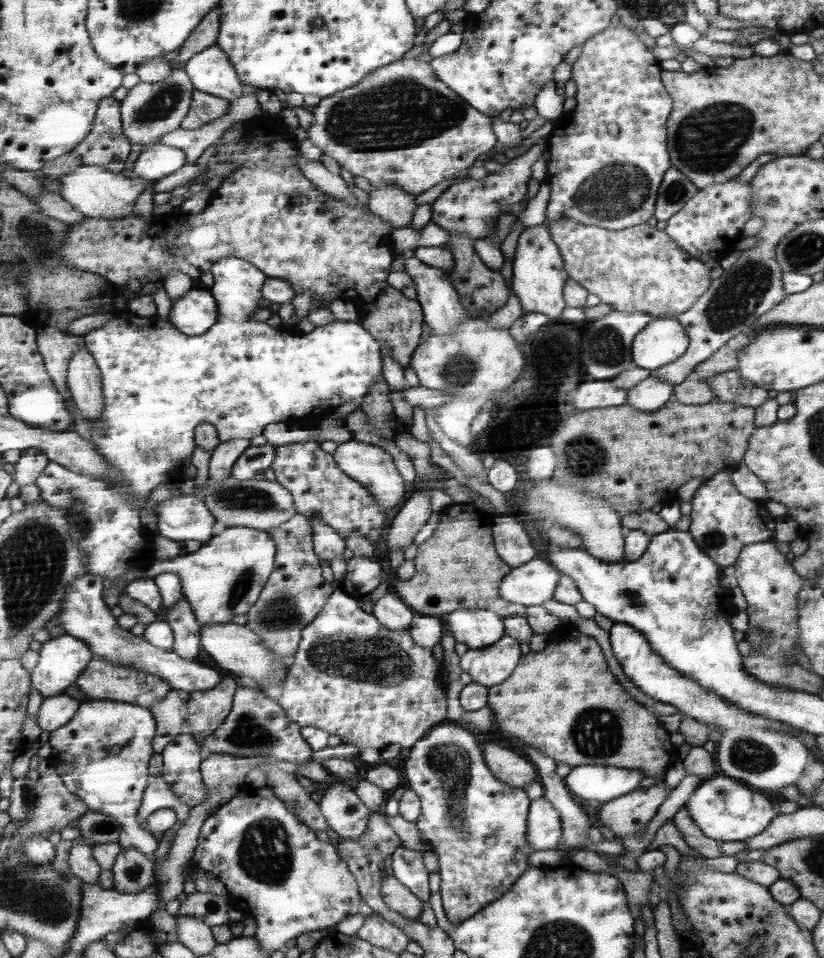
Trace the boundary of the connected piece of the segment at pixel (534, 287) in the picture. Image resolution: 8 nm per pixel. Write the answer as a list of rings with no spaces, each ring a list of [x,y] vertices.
[[[545,224],[524,228],[516,241],[510,278],[511,290],[521,305],[521,311],[541,313],[547,319],[559,322],[566,307],[562,289],[567,279],[561,251],[551,239],[549,228]]]

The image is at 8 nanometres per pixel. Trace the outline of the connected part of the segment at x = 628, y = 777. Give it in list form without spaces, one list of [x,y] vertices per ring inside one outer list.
[[[583,765],[571,767],[562,780],[566,790],[578,801],[605,803],[633,792],[642,779],[641,771]]]

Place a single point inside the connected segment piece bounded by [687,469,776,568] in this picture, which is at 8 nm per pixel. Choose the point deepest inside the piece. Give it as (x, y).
(722, 521)

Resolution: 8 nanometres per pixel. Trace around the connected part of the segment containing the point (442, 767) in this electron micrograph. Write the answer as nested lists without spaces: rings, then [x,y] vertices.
[[[442,720],[415,742],[405,762],[405,778],[409,789],[417,794],[421,812],[415,827],[421,837],[429,841],[431,851],[437,855],[437,870],[441,877],[442,909],[451,924],[458,924],[481,911],[505,895],[514,886],[518,876],[529,868],[533,857],[527,838],[530,801],[523,789],[512,788],[499,782],[487,769],[482,756],[482,745],[477,743],[475,732],[455,721]]]

